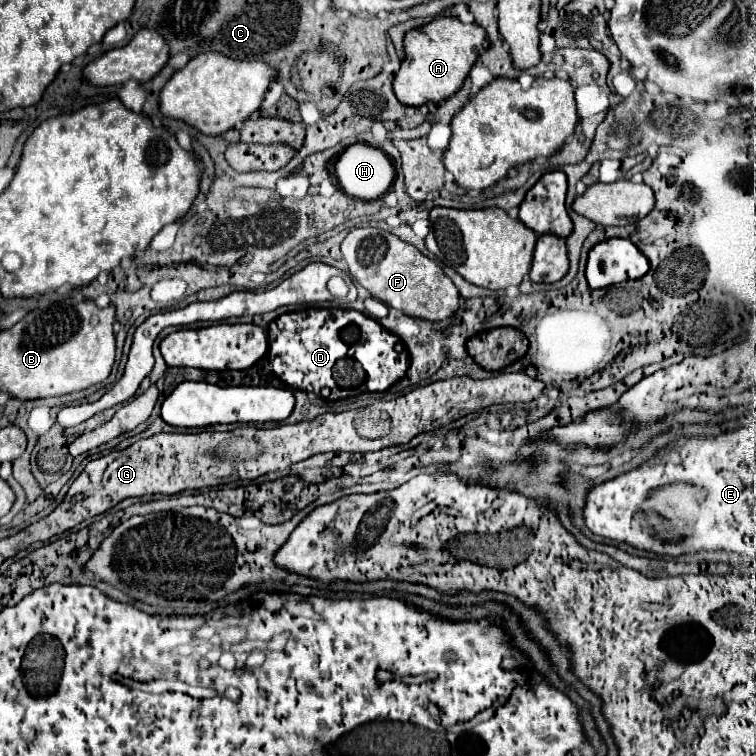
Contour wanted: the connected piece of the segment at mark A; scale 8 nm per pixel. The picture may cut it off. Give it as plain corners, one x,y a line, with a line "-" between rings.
435,18
405,34
405,60
393,80
393,92
405,106
423,106
451,98
467,78
471,66
483,50
485,30
477,24
463,24
457,18

